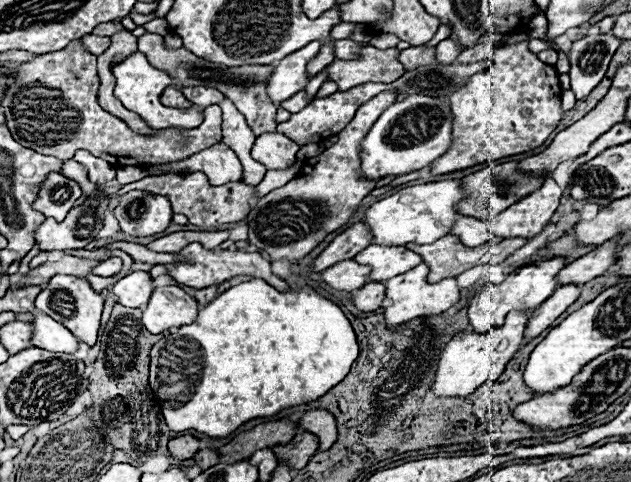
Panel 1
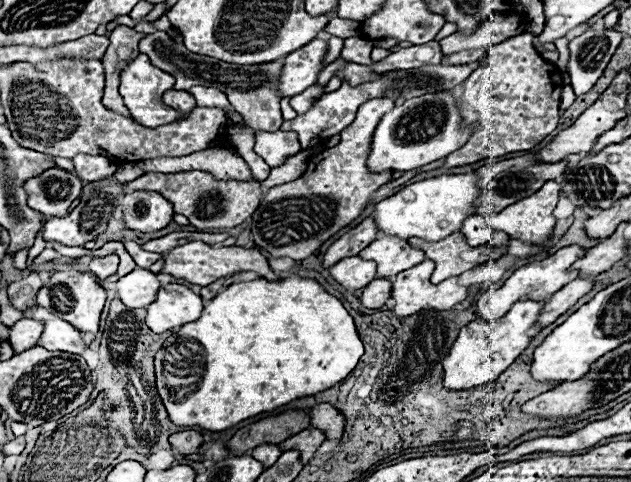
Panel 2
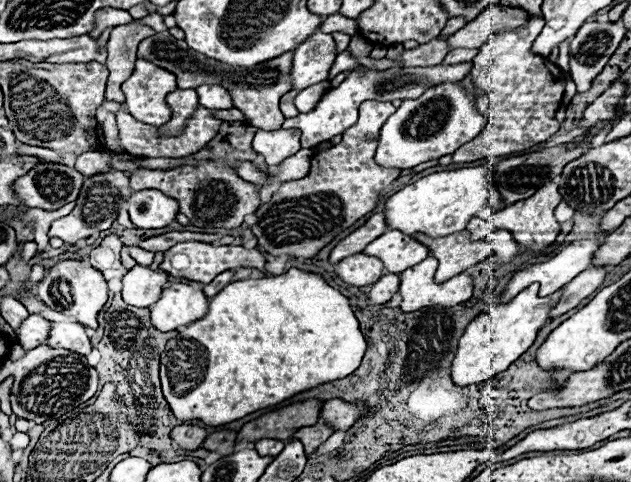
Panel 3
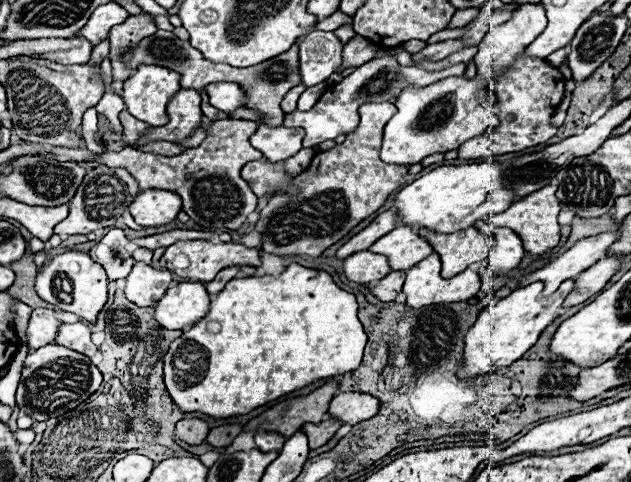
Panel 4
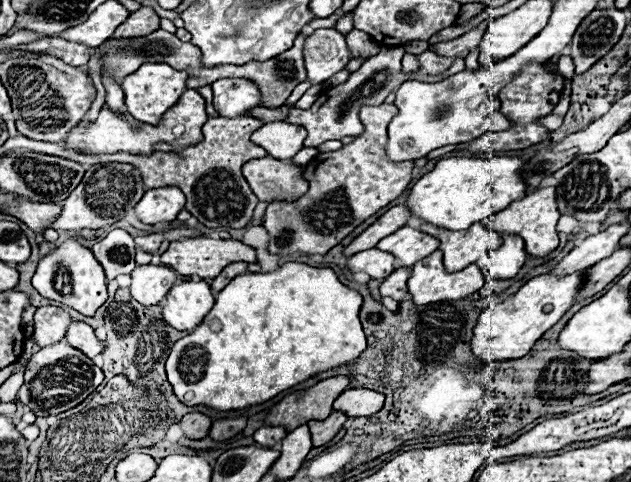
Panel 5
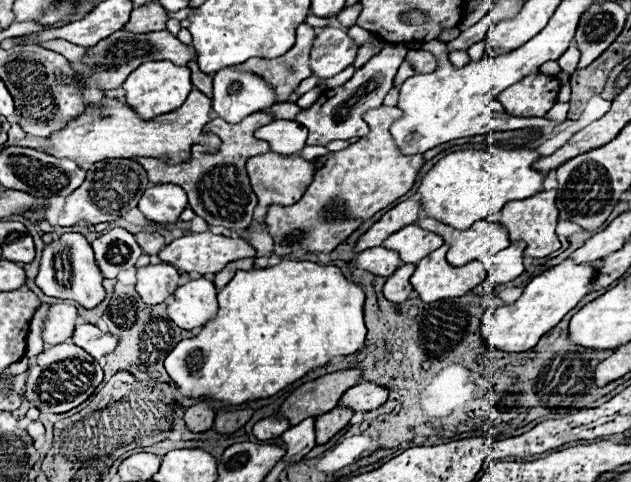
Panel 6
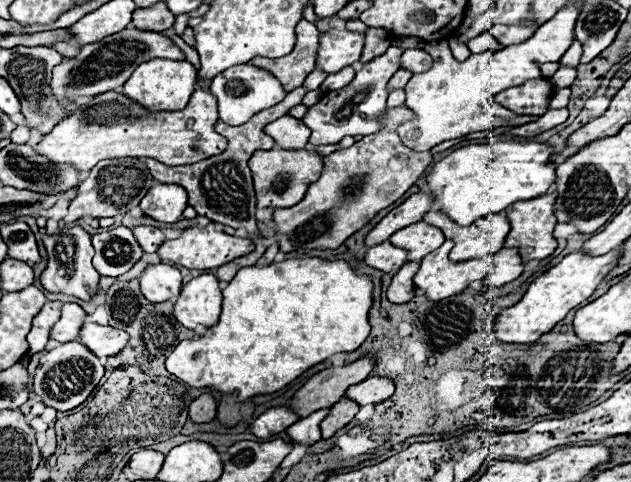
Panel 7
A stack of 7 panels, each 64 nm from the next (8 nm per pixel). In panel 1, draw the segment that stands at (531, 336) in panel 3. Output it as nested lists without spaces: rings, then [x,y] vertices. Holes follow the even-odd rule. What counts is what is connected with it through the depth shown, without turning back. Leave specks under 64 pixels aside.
[[[512,310],[506,316],[506,322],[498,328],[488,330],[484,336],[474,330],[458,332],[448,346],[444,348],[438,364],[438,372],[432,384],[434,394],[438,396],[468,396],[486,382],[498,378],[514,354],[524,346],[524,330],[534,310]]]

